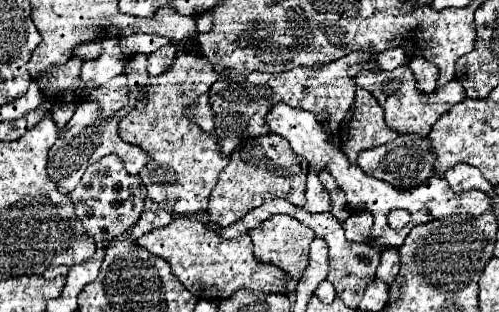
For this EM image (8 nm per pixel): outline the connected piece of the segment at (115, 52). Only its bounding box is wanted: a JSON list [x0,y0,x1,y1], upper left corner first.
[82,39,126,85]

